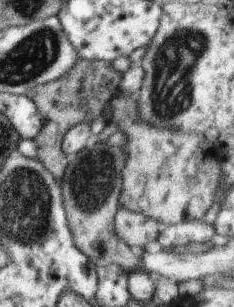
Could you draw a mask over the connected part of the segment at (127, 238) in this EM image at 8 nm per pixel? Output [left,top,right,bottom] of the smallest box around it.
[114,207,159,247]

